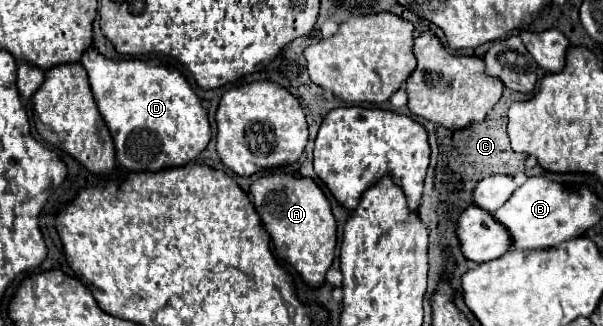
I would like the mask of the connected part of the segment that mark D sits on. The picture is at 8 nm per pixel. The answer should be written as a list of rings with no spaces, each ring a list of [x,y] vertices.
[[[86,50],[80,64],[86,68],[94,100],[98,110],[112,134],[116,160],[122,168],[132,172],[158,172],[162,168],[184,166],[186,162],[194,160],[210,142],[210,124],[206,110],[202,108],[198,96],[190,88],[188,80],[182,76],[180,70],[154,64],[148,60],[108,60],[96,50]]]

